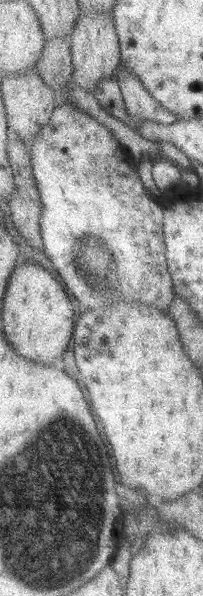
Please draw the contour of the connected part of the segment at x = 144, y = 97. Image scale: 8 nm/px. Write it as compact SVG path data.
M121 65L117 69L116 76L119 76L126 110L133 118L136 128L141 127L139 119L141 121L155 120L163 124L175 124L175 122L181 120L179 113L175 113L161 104L161 101L147 89L147 85L143 83L143 80L135 71Z

